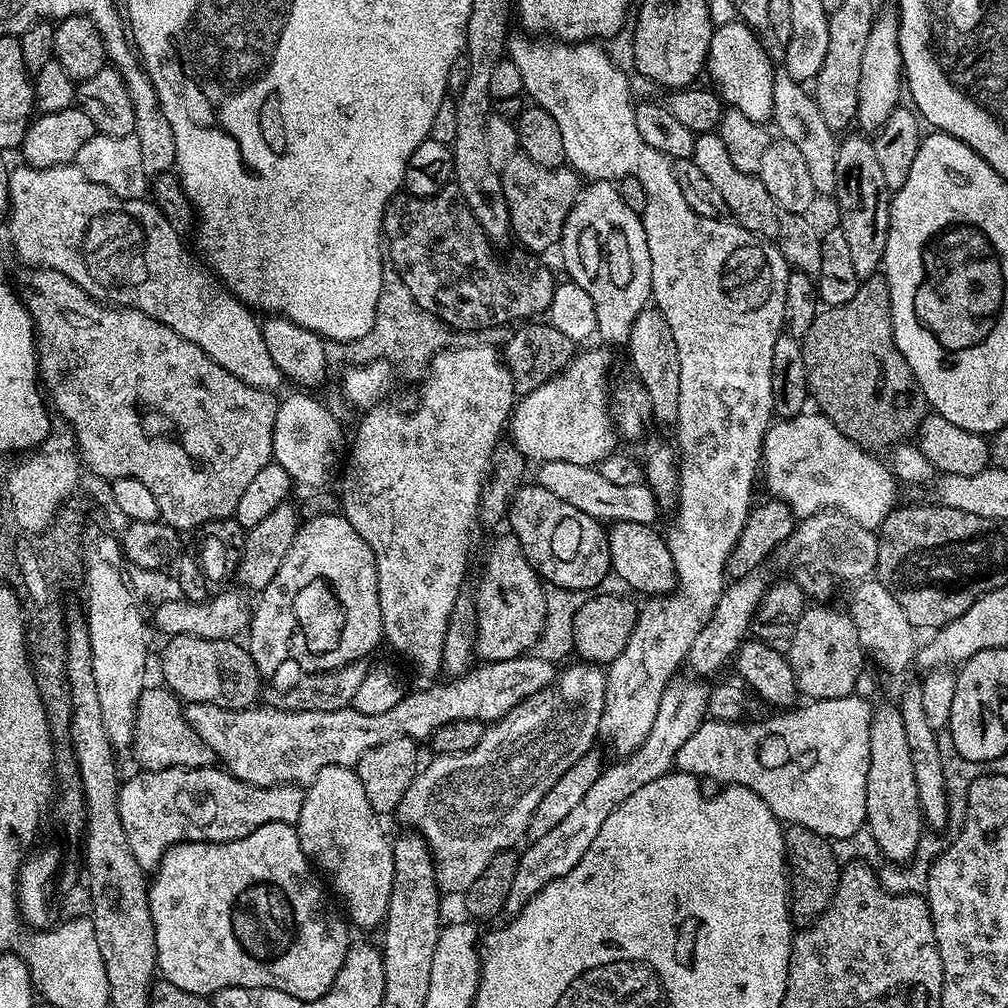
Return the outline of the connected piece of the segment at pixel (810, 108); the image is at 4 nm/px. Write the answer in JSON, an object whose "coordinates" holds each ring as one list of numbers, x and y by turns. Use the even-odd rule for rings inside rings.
{"coordinates":[[792,80,792,88,772,88,774,90,774,105,772,124,778,128,781,139,790,141,799,153,809,171,812,184,817,193,824,195,833,193,837,180,837,137,830,131,818,111,815,97,803,86],[808,91,808,93,806,92]]}

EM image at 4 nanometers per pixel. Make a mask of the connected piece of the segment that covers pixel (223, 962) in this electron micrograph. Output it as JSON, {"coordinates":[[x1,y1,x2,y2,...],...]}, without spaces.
{"coordinates":[[282,822,263,824,258,826,258,830,246,834,242,838,227,840,221,844,208,844,205,840,194,840,187,844,175,844,174,847,165,850,164,857,160,859,159,864,151,873,148,885,148,906,154,928,156,967,159,975,174,986,178,986,178,990,186,990,190,994,205,998,227,988,273,988,282,990,282,994,301,1002,317,1000,325,996,330,990,338,970,342,968,342,962,348,953,350,947,349,925,343,919,340,921,334,913,328,912,327,906,324,905,324,896,320,893,320,888,316,885,312,872,314,873,313,865,302,850,295,827]]}

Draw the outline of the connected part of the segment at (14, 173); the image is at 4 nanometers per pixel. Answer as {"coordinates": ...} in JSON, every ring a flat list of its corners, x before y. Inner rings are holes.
{"coordinates":[[75,163,49,168,19,167,13,167,8,173,6,215,8,236,12,239,12,248,21,265,49,268,58,274,66,274,70,282,86,290,86,294,90,294,101,304,117,308,137,308,142,314,169,327,174,334,196,344,205,355,218,362,218,366,256,388,256,368,272,364,266,342,260,333,261,321,254,315,253,309,237,300,199,263,196,265,188,257,188,252,180,241,183,240,181,233,176,232,170,222,166,222,155,203,147,199,118,198,118,194,106,190,106,186,90,182]]}

